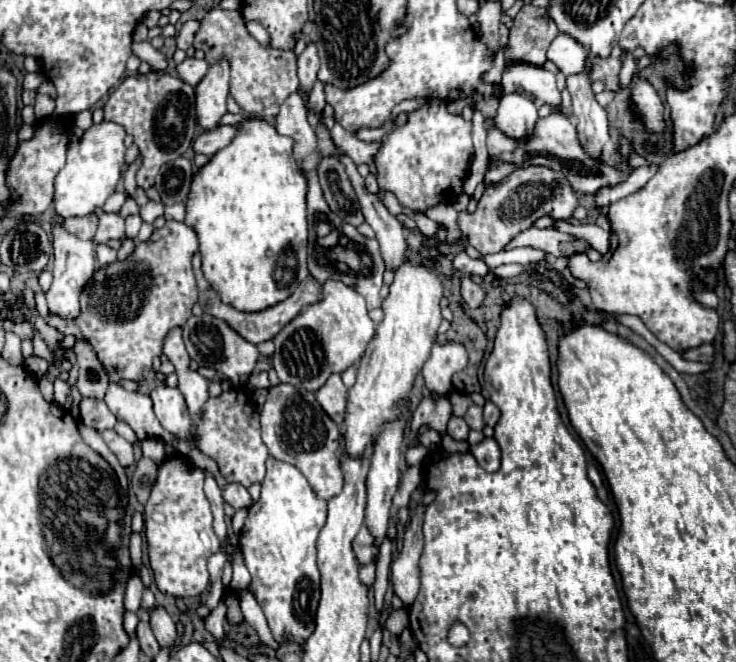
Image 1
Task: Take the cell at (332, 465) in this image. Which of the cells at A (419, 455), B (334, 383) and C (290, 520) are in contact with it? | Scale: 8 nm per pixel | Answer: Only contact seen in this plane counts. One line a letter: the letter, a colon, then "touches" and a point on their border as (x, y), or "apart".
A: apart
B: touches (325, 412)
C: touches (301, 473)

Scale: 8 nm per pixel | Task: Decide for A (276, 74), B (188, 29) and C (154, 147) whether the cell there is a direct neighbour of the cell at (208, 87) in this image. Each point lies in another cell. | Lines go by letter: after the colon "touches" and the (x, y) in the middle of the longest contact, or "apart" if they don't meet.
A: touches (230, 71)
B: apart
C: touches (194, 106)

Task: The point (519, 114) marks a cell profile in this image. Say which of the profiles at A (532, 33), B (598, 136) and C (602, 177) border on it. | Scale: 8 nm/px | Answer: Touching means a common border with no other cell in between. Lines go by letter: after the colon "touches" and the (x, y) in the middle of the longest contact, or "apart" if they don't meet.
A: apart
B: apart
C: touches (515, 137)

